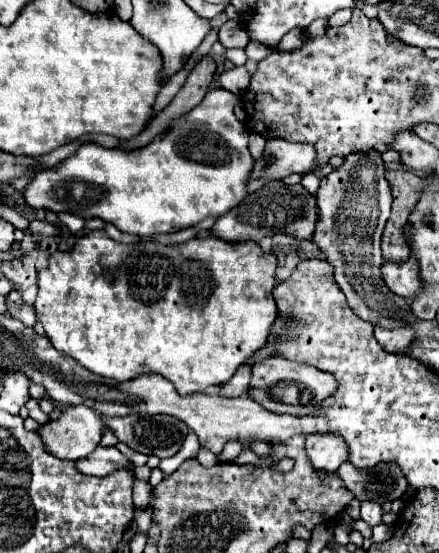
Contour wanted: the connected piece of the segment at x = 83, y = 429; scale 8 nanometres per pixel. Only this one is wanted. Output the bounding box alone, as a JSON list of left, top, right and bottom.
[37,407,101,461]

